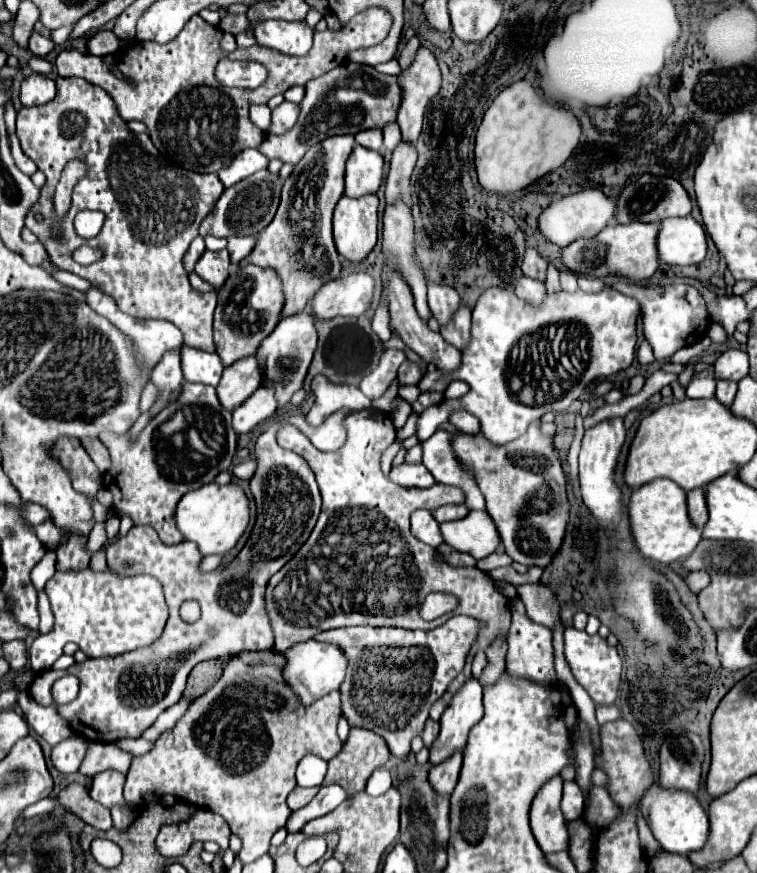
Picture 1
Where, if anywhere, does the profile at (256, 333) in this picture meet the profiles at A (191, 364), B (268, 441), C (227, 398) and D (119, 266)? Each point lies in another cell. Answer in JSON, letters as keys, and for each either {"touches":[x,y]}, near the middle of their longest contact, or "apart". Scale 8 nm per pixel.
{"A":{"touches":[219,359]},"B":"apart","C":{"touches":[239,360]},"D":{"touches":[212,321]}}

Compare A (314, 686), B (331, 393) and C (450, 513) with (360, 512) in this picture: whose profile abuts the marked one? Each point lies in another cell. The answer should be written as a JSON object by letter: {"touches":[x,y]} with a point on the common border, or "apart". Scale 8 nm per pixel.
{"A":{"touches":[295,643]},"B":{"touches":[359,410]},"C":{"touches":[446,504]}}

